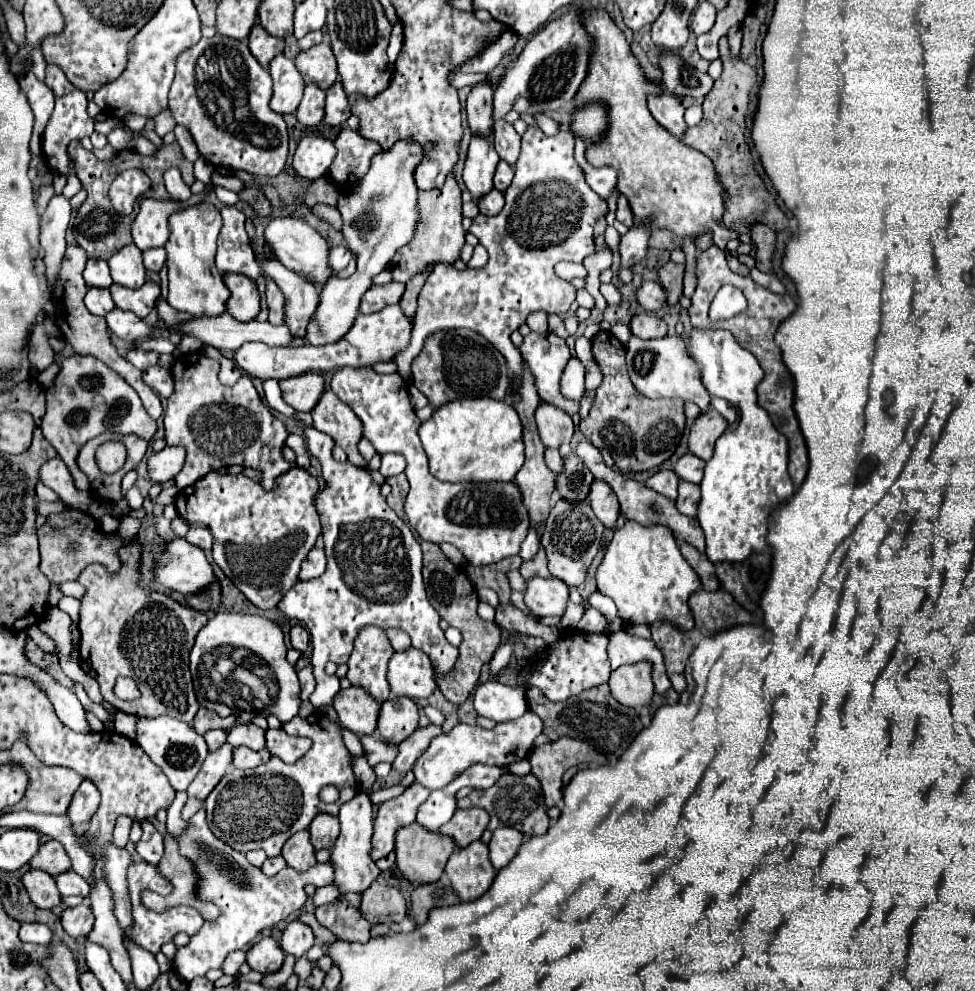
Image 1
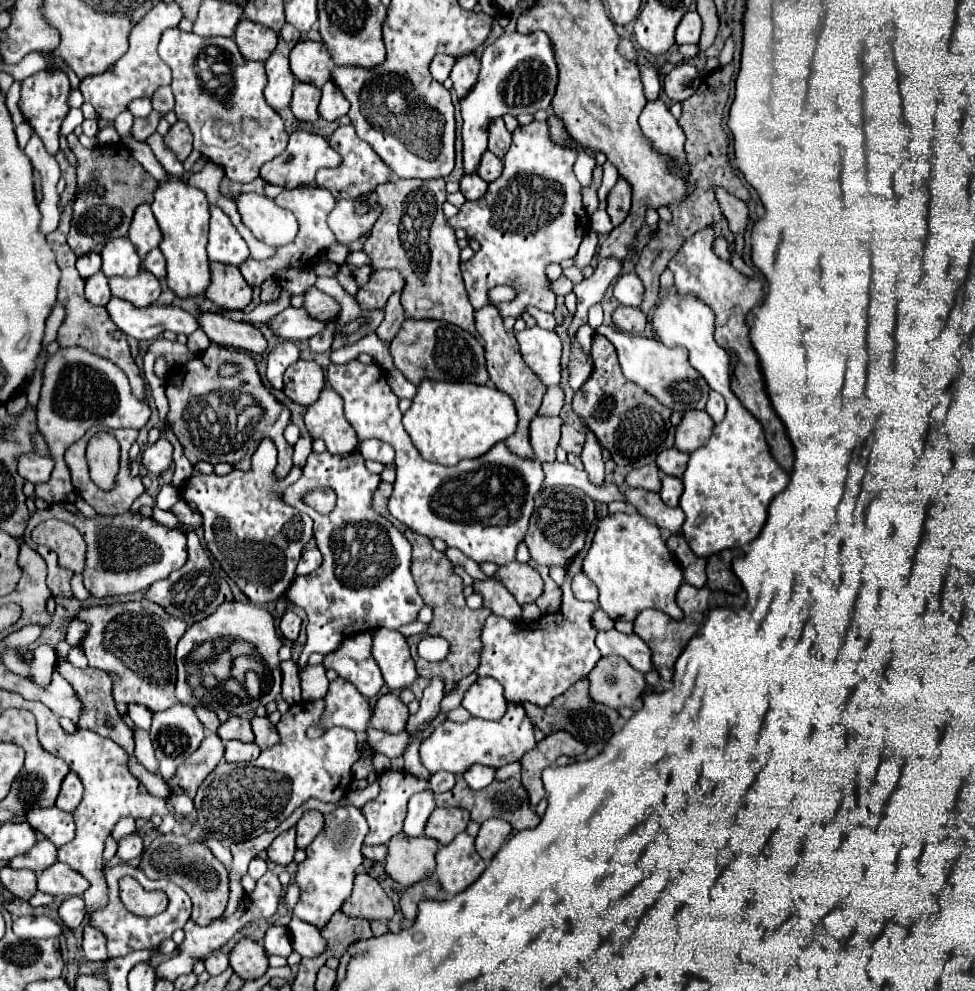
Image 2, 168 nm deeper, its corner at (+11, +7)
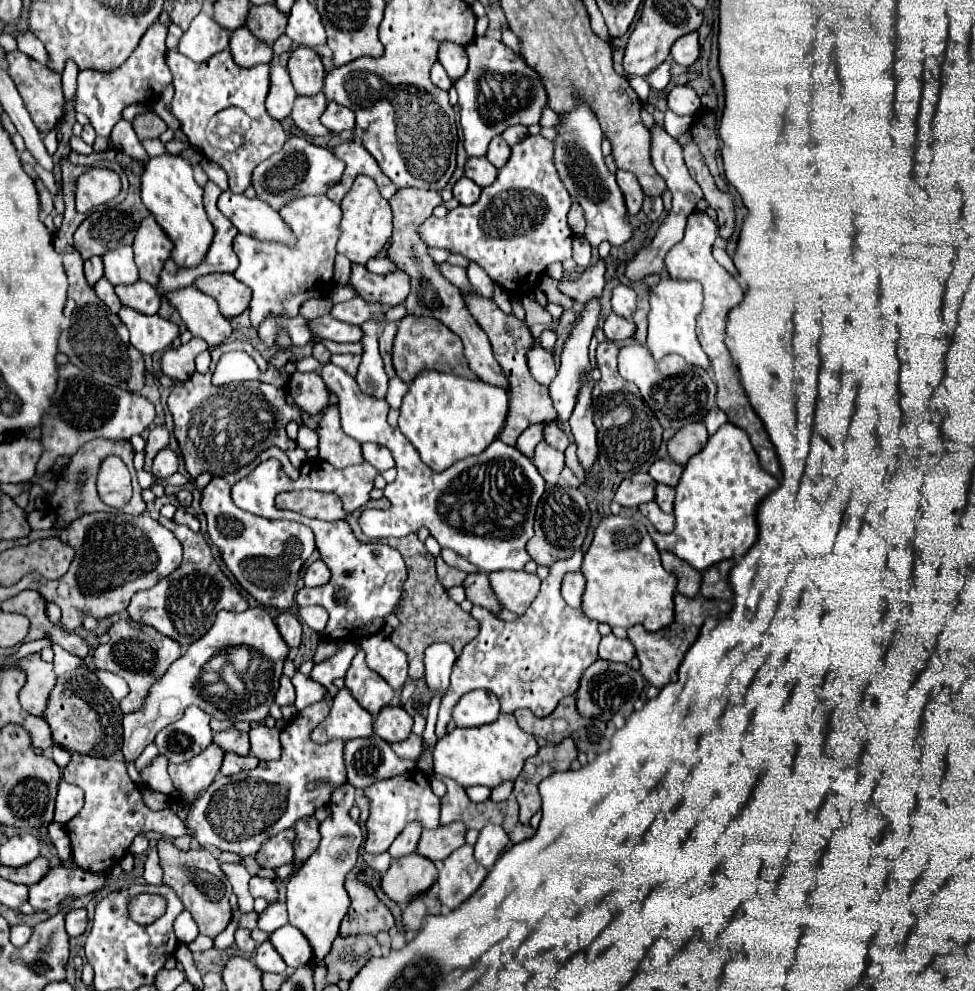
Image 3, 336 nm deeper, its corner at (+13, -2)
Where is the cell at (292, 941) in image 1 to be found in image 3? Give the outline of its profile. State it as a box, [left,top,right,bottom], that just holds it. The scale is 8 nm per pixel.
[255,941,285,973]

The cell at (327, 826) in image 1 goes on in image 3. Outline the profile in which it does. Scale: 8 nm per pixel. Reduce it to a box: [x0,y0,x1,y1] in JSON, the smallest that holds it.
[295,817,319,861]

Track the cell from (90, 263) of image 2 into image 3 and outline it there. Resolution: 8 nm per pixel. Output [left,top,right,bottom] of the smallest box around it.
[85,257,103,285]

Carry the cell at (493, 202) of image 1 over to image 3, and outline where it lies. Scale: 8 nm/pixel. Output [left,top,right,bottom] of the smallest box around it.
[453,177,481,205]

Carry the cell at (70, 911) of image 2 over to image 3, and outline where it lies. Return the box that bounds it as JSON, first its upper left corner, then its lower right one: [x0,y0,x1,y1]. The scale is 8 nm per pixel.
[65,909,87,937]

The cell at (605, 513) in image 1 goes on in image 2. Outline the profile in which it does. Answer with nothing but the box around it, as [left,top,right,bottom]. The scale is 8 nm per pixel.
[581,428,603,486]

